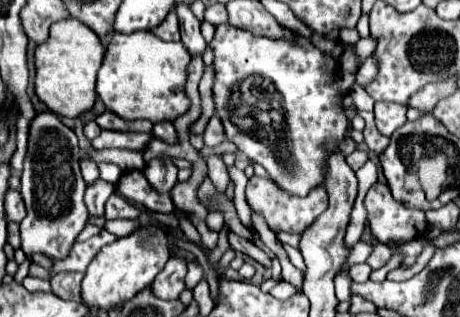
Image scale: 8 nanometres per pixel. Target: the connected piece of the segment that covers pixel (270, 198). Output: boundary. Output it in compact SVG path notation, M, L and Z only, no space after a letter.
M253 175L247 183L247 203L251 205L251 209L265 215L273 231L303 233L327 209L327 193L325 187L317 187L307 197L295 197L295 195L287 195L287 191L279 189L271 179Z

